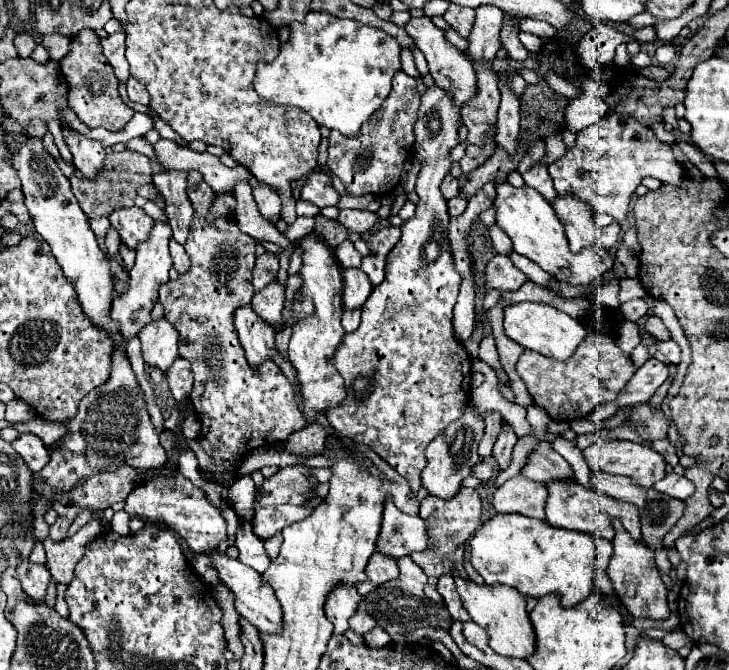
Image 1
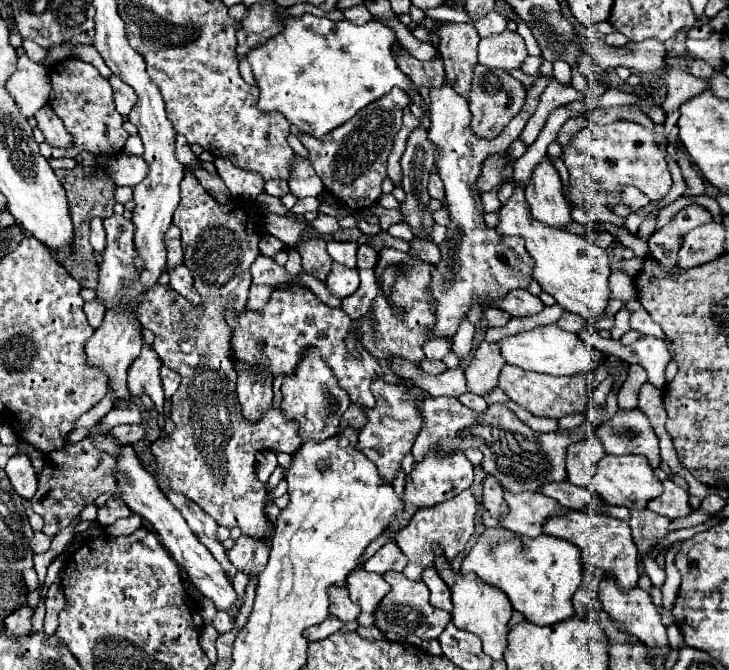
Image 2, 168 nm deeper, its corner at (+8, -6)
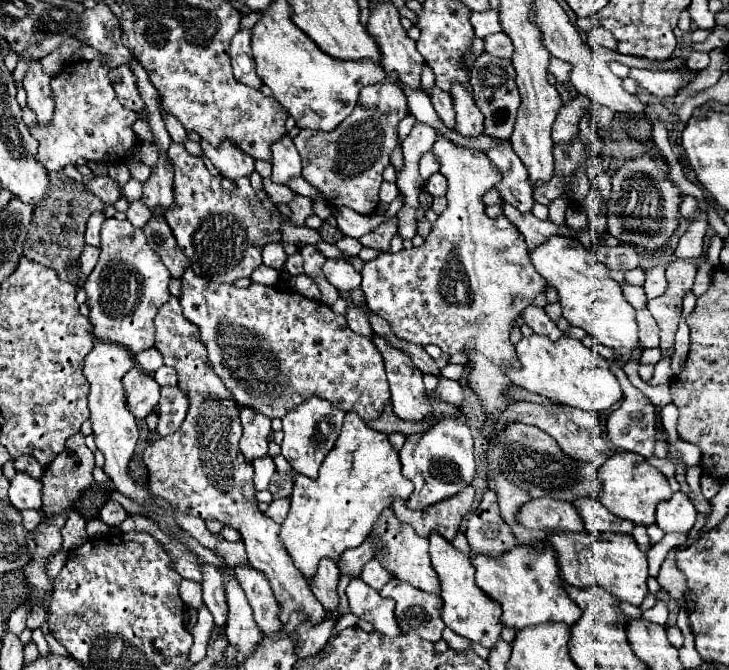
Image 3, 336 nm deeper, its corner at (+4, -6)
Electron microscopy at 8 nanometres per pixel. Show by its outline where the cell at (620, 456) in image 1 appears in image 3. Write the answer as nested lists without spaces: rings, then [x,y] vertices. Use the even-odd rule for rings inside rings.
[[[617,452],[611,458],[607,458],[603,468],[599,470],[599,480],[603,484],[598,496],[601,504],[615,516],[627,518],[633,524],[645,524],[645,526],[653,524],[655,506],[661,500],[669,500],[673,494],[667,478],[635,452]]]

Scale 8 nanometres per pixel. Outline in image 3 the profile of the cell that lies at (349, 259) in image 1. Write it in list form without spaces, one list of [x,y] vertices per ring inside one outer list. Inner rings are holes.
[[[343,236],[335,246],[347,256],[357,256],[361,252],[361,248],[363,248],[361,242],[357,238],[351,238],[351,236]]]

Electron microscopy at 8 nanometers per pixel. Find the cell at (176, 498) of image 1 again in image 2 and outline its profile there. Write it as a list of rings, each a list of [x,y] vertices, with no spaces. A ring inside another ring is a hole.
[[[109,498],[99,510],[97,510],[97,522],[101,526],[109,526],[119,518],[127,518],[131,516],[131,510],[127,506],[123,506],[123,502],[119,498]]]

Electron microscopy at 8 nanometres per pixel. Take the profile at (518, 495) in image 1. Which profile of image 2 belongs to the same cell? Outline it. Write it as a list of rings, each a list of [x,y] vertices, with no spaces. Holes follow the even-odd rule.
[[[507,492],[505,502],[509,504],[509,514],[501,520],[501,526],[519,536],[535,538],[549,518],[565,514],[565,508],[557,504],[557,500],[551,500],[541,492]]]

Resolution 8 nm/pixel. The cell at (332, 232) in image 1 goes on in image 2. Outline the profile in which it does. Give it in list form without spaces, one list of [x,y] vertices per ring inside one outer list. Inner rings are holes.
[[[319,238],[305,240],[299,246],[299,254],[301,254],[303,272],[305,274],[313,274],[321,282],[325,282],[327,272],[331,270],[331,264],[333,264],[333,258],[329,256],[329,252],[325,248],[325,242],[319,240]]]

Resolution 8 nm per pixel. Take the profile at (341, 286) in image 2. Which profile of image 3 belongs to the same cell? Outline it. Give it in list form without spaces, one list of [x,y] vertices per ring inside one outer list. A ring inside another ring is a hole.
[[[327,260],[323,274],[339,292],[357,290],[361,284],[361,274],[347,260]]]

